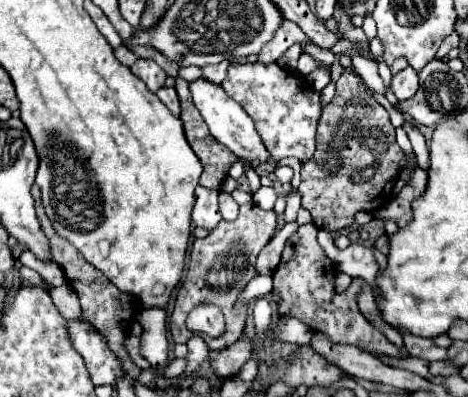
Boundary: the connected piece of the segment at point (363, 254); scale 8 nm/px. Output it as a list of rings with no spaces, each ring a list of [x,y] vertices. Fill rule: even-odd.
[[[320,230],[318,244],[326,250],[326,256],[332,260],[336,269],[348,274],[350,277],[362,278],[374,286],[374,278],[378,274],[378,262],[370,248],[362,244],[350,244],[341,250],[334,246],[332,234]]]

